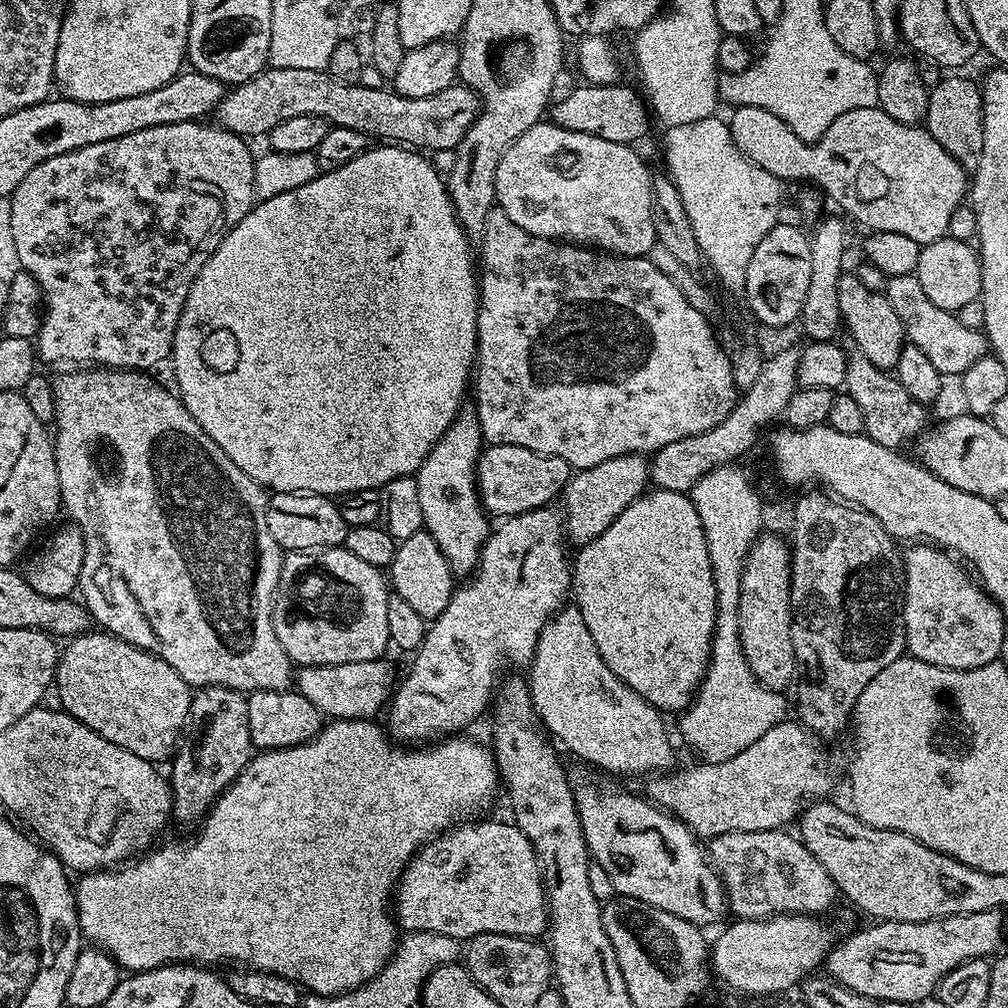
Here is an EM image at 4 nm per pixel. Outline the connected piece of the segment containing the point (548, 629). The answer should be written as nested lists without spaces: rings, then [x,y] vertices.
[[[575,605],[562,608],[540,631],[536,655],[528,671],[537,719],[557,741],[562,740],[578,757],[614,774],[654,774],[669,771],[675,765],[674,748],[660,710],[646,702],[610,670],[598,653],[594,638]]]

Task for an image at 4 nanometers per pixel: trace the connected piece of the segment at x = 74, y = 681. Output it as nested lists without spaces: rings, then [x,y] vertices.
[[[89,630],[80,636],[71,637],[67,641],[68,644],[63,645],[62,651],[59,653],[56,662],[56,671],[54,673],[54,696],[60,699],[59,707],[65,712],[69,712],[78,722],[82,722],[86,726],[90,726],[90,730],[94,730],[94,734],[102,734],[102,738],[106,738],[106,742],[114,742],[118,746],[122,746],[122,750],[130,750],[130,754],[138,754],[138,758],[146,758],[153,762],[167,761],[169,757],[175,753],[178,747],[178,741],[181,739],[182,733],[188,722],[188,711],[190,710],[190,702],[192,701],[193,689],[183,678],[178,675],[170,666],[166,666],[166,662],[162,662],[162,658],[158,658],[154,654],[150,654],[141,648],[135,648],[133,644],[128,644],[124,640],[112,635],[111,632],[103,630]]]

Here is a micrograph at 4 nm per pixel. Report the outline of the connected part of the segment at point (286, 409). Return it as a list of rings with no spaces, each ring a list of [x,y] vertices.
[[[384,142],[379,146],[365,147],[364,153],[350,162],[346,166],[338,166],[338,170],[320,172],[306,186],[298,186],[294,190],[286,190],[286,194],[274,194],[274,198],[253,203],[252,208],[222,238],[218,250],[206,258],[206,266],[198,270],[198,278],[194,278],[194,286],[190,286],[190,294],[186,294],[186,306],[182,306],[182,314],[178,318],[178,330],[174,334],[174,346],[170,357],[172,372],[176,375],[175,391],[180,397],[180,401],[190,410],[194,422],[222,446],[222,450],[250,478],[254,478],[260,483],[260,487],[272,492],[310,492],[314,496],[327,496],[329,498],[339,498],[344,492],[350,490],[366,490],[367,488],[380,488],[386,482],[390,482],[399,476],[411,476],[422,466],[426,454],[430,454],[432,447],[446,434],[450,422],[460,412],[465,403],[464,391],[469,391],[470,377],[474,372],[474,361],[476,359],[476,331],[478,330],[478,310],[480,309],[480,289],[478,287],[477,269],[472,269],[472,248],[468,236],[462,230],[462,226],[456,217],[456,211],[452,205],[451,198],[448,197],[448,185],[442,172],[439,172],[430,161],[427,155],[416,150],[409,150],[404,146],[397,146],[392,142]]]

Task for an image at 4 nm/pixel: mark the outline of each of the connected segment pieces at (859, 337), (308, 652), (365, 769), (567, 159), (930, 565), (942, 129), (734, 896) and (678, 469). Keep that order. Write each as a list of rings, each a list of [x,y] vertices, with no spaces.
[[[844,274],[838,282],[838,310],[843,327],[856,343],[853,344],[855,351],[866,354],[866,358],[870,358],[874,366],[885,370],[895,369],[906,337],[902,318],[898,318],[894,306],[890,306],[887,295],[862,286],[862,282],[854,274]]]
[[[318,548],[315,552],[288,552],[280,561],[280,581],[276,587],[276,601],[272,603],[274,634],[282,642],[282,650],[292,659],[293,665],[326,666],[346,662],[378,660],[389,647],[386,630],[386,602],[390,584],[379,568],[362,562],[345,548]]]
[[[372,718],[332,720],[325,723],[305,744],[293,748],[264,750],[253,755],[248,769],[212,805],[195,833],[196,840],[188,840],[185,844],[161,843],[135,862],[125,862],[111,870],[81,875],[80,885],[77,883],[74,891],[83,939],[94,942],[97,948],[103,948],[121,969],[129,973],[154,970],[164,964],[191,962],[197,966],[216,966],[212,964],[224,964],[227,960],[233,960],[236,964],[244,964],[240,966],[258,972],[285,976],[287,980],[294,980],[305,989],[308,987],[317,996],[338,996],[342,992],[361,988],[367,980],[378,975],[396,950],[398,925],[390,911],[390,897],[400,879],[400,873],[412,860],[412,855],[429,840],[435,840],[440,833],[479,817],[483,813],[480,811],[495,798],[496,784],[498,788],[498,769],[491,747],[484,745],[483,748],[478,741],[467,740],[467,735],[464,734],[453,734],[431,746],[397,746],[376,722]]]
[[[541,122],[530,126],[522,138],[518,138],[502,154],[502,162],[498,162],[498,172],[496,174],[496,203],[500,209],[507,214],[510,222],[522,226],[535,236],[546,236],[549,240],[557,242],[575,242],[581,246],[587,246],[593,250],[609,253],[613,256],[642,256],[647,257],[651,248],[656,242],[654,234],[654,218],[652,217],[652,178],[653,173],[648,172],[642,157],[636,153],[635,147],[619,144],[618,142],[606,142],[606,138],[598,138],[594,134],[582,134],[578,130],[566,130],[561,124],[551,122]]]
[[[916,542],[905,547],[902,559],[904,561],[904,647],[907,655],[922,662],[930,662],[930,666],[942,666],[950,670],[978,670],[978,666],[986,666],[990,662],[1000,660],[1000,651],[1006,642],[1004,636],[1006,613],[977,583],[973,573],[953,553],[927,542]]]
[[[964,74],[945,75],[938,86],[930,89],[926,127],[938,146],[953,156],[965,173],[971,174],[978,166],[978,158],[982,158],[982,98],[980,84],[960,75]]]
[[[777,830],[775,832],[727,832],[721,836],[711,837],[710,844],[712,844],[712,852],[710,848],[710,863],[720,875],[720,881],[724,884],[726,904],[733,917],[741,920],[763,920],[777,914],[824,914],[824,911],[835,902],[836,896],[838,900],[838,889],[830,878],[830,874],[826,874],[826,866],[822,866],[818,862],[818,858],[814,858],[814,854],[810,854],[810,850],[806,850],[804,843],[793,833],[791,836],[788,830]]]
[[[799,347],[780,348],[773,356],[765,359],[762,371],[754,386],[750,386],[737,399],[733,412],[718,426],[706,430],[702,434],[694,434],[690,438],[678,438],[678,442],[670,442],[670,446],[662,446],[651,453],[648,461],[648,479],[659,491],[691,493],[693,486],[710,470],[723,464],[736,462],[756,444],[760,436],[760,428],[767,426],[771,420],[779,421],[784,415],[790,398],[798,387]]]

